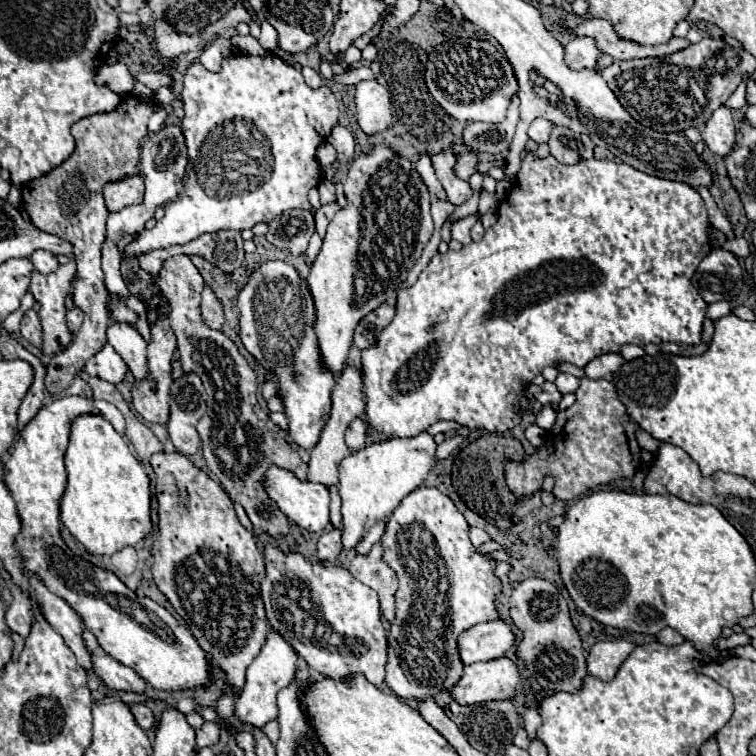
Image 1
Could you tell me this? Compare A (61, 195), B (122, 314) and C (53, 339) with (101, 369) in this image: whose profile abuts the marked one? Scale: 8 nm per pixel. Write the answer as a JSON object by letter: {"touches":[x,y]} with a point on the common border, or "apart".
{"A":{"touches":[92,355]},"B":"apart","C":"apart"}

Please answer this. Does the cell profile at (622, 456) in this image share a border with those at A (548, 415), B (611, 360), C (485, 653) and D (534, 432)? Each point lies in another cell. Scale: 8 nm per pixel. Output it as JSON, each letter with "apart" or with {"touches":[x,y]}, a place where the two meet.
{"A":{"touches":[554,420]},"B":{"touches":[597,379]},"C":"apart","D":{"touches":[542,440]}}

